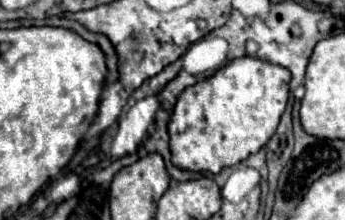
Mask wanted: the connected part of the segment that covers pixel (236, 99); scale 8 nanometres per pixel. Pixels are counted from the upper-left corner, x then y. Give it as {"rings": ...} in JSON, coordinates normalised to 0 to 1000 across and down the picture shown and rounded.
{"rings":[[[693,259],[664,277],[652,305],[623,323],[612,350],[548,386],[519,441],[501,486],[490,541],[490,668],[501,705],[501,750],[542,777],[606,777],[635,786],[646,759],[675,759],[710,732],[722,705],[745,695],[780,623],[797,605],[809,568],[809,532],[826,505],[838,450],[838,368],[843,332],[797,286],[745,268],[745,259]]]}

